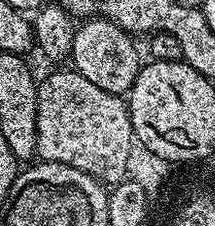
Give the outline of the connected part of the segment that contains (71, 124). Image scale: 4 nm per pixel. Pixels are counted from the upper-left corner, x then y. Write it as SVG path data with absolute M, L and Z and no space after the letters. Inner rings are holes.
M75 69L57 70L38 81L35 132L36 157L40 161L79 168L79 172L87 172L87 176L96 178L102 184L116 184L126 177L125 169L129 166L129 157L133 154L133 146L135 147L133 125L126 99L111 92L103 92L103 88L91 84L87 76Z

